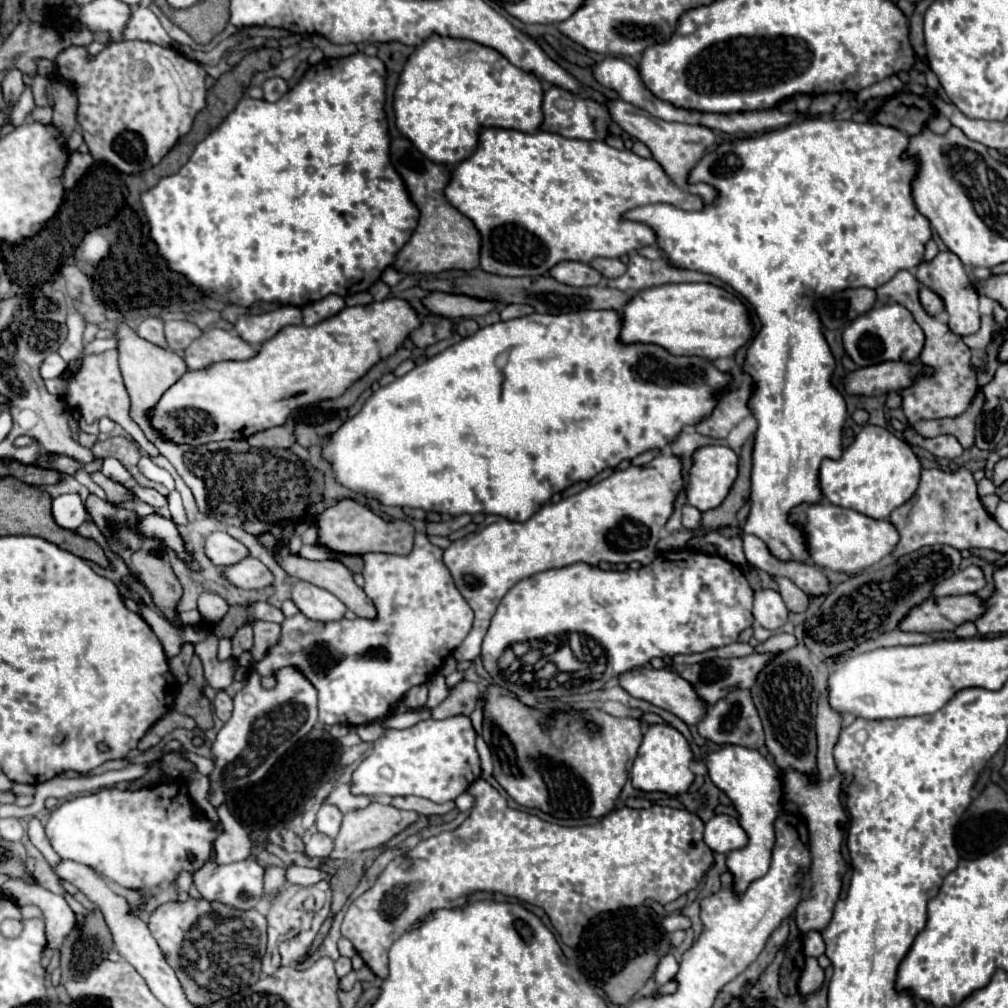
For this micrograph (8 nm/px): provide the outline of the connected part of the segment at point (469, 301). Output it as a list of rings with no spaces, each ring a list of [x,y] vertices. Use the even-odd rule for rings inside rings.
[[[432,292],[422,298],[422,304],[446,318],[472,318],[472,316],[482,316],[494,308],[492,302],[480,302],[476,298],[464,298],[456,294],[444,294],[444,292]]]

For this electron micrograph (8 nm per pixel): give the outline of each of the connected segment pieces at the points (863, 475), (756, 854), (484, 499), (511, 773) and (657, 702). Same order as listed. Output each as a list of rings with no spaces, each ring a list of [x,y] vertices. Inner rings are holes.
[[[864,426],[838,460],[826,458],[818,470],[818,484],[826,502],[852,508],[868,518],[884,520],[916,492],[920,462],[912,448],[880,426]]]
[[[720,746],[716,750],[708,750],[704,756],[704,764],[712,782],[734,802],[740,814],[740,826],[748,834],[748,844],[742,850],[732,850],[726,860],[728,870],[734,874],[736,892],[740,892],[748,888],[748,882],[768,872],[768,858],[772,854],[772,822],[778,818],[782,800],[782,778],[774,764],[768,762],[758,750],[742,746]]]
[[[584,310],[584,314],[530,314],[530,316],[524,316],[524,318],[516,318],[516,320],[508,320],[508,322],[496,322],[492,326],[486,326],[486,328],[480,328],[478,332],[474,332],[472,336],[460,340],[458,344],[446,348],[444,352],[432,356],[430,360],[426,360],[424,364],[412,368],[408,374],[396,378],[394,382],[378,388],[376,392],[372,392],[372,396],[364,402],[362,410],[348,418],[334,434],[326,436],[322,440],[322,458],[332,466],[332,472],[334,472],[334,478],[338,484],[342,484],[344,488],[350,488],[366,498],[374,498],[378,500],[380,504],[386,504],[386,506],[408,506],[408,508],[422,508],[426,512],[438,512],[438,514],[452,514],[452,516],[460,516],[460,514],[498,514],[498,516],[504,516],[512,522],[526,522],[534,512],[536,512],[536,506],[542,506],[544,502],[548,502],[548,498],[552,498],[552,494],[556,492],[562,492],[564,488],[576,484],[576,482],[582,482],[582,480],[590,480],[594,478],[596,474],[600,474],[602,470],[606,468],[614,468],[618,466],[622,460],[626,458],[634,458],[642,452],[648,452],[652,448],[666,448],[678,434],[680,430],[686,426],[686,424],[696,424],[700,422],[700,418],[704,418],[704,414],[708,414],[708,410],[712,410],[712,390],[724,390],[724,378],[728,378],[730,382],[730,376],[716,370],[712,366],[710,360],[704,360],[704,358],[684,358],[684,356],[674,356],[674,354],[668,354],[664,348],[660,346],[644,346],[644,344],[636,344],[636,346],[620,346],[620,342],[616,342],[616,330],[620,330],[620,314],[618,312],[610,312],[610,310]]]
[[[490,684],[484,694],[482,714],[484,714],[484,738],[490,746],[494,760],[494,778],[498,784],[512,796],[518,804],[528,808],[540,808],[546,814],[556,818],[600,818],[612,812],[614,802],[628,780],[628,770],[632,768],[632,758],[636,758],[636,750],[642,742],[640,720],[636,718],[614,718],[598,708],[574,710],[568,708],[550,708],[538,710],[522,704],[518,698],[504,694],[498,686]],[[586,722],[594,722],[598,726],[596,732],[588,730]]]
[[[642,666],[642,668],[634,668],[634,670],[620,674],[618,684],[630,696],[646,700],[658,708],[664,708],[664,710],[676,714],[678,718],[682,718],[686,724],[698,724],[698,720],[706,714],[706,710],[700,710],[700,702],[696,702],[696,694],[692,694],[692,686],[688,686],[688,682],[684,682],[684,678],[680,678],[680,674],[674,674],[668,670],[656,670],[652,666]]]

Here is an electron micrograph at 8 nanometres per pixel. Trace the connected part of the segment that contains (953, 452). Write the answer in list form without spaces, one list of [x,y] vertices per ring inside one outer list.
[[[906,430],[906,440],[912,442],[912,444],[918,444],[918,446],[922,446],[922,448],[926,448],[930,454],[940,456],[940,458],[956,458],[956,456],[960,456],[962,450],[964,450],[964,448],[960,446],[960,442],[958,442],[954,436],[950,436],[950,434],[942,434],[942,436],[936,436],[936,438],[926,440],[926,438],[918,436],[918,434],[912,432],[912,430]]]

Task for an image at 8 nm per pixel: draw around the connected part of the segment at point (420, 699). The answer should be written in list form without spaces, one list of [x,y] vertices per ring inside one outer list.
[[[420,684],[420,686],[414,686],[412,690],[408,690],[408,694],[404,696],[404,704],[408,706],[408,708],[420,708],[420,706],[424,706],[424,702],[426,702],[426,698],[428,698],[428,688],[426,688],[426,684]]]

